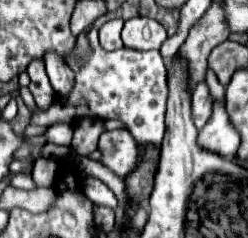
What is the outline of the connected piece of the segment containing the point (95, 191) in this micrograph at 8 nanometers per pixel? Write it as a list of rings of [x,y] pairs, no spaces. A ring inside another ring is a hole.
[[[88,179],[86,185],[82,187],[82,191],[96,205],[106,205],[106,207],[112,207],[112,209],[118,205],[118,199],[114,197],[112,189],[98,179]]]

